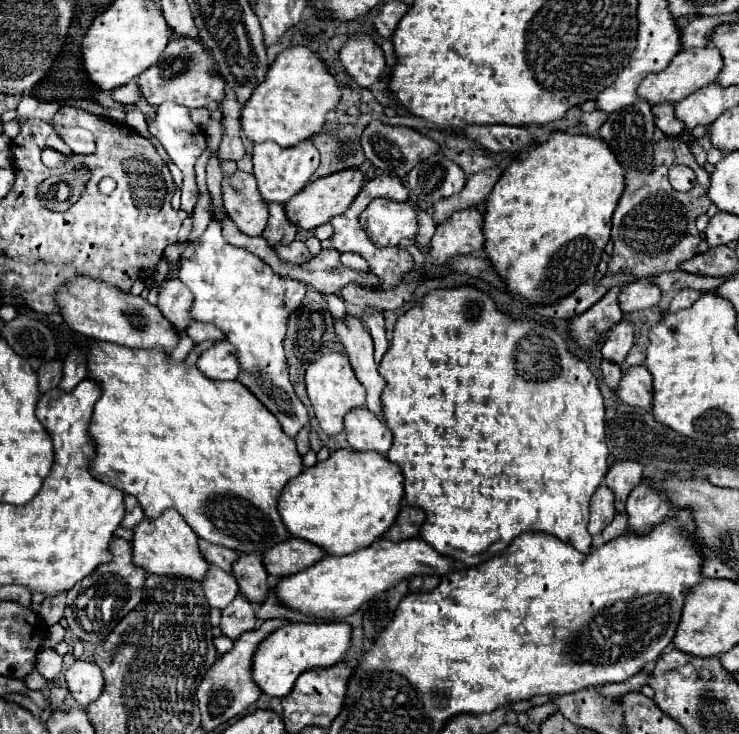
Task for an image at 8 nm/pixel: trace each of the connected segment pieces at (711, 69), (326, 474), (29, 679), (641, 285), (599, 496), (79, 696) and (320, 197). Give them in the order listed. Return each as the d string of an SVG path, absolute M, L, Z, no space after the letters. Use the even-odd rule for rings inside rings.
M715 46L681 50L663 72L643 78L643 84L639 84L639 98L647 100L649 104L663 104L663 102L677 104L679 100L687 98L691 92L713 84L721 68L723 68L723 60L719 56L719 50L715 50Z
M337 450L325 462L317 462L315 466L305 468L299 476L295 476L283 488L277 500L277 508L291 536L307 540L319 546L327 554L343 556L379 540L393 526L401 500L403 500L403 474L393 462L389 462L385 456L377 452Z
M31 672L31 674L27 674L25 678L23 678L23 682L31 688L31 690L43 690L43 688L47 688L51 682L49 680L45 680L41 674L37 674L37 672Z
M635 280L635 282L621 288L619 306L621 306L623 314L627 314L627 312L633 312L633 310L651 308L659 302L659 298L661 298L659 286L655 286L647 280Z
M601 484L597 488L597 492L591 496L591 518L589 518L589 534L591 536L601 534L601 530L611 524L611 520L615 516L613 502L615 502L613 492L605 484Z
M75 662L65 670L69 694L79 706L89 706L103 692L103 676L93 662Z
M343 170L343 172L335 172L331 176L319 178L311 184L307 184L293 200L289 200L285 204L285 214L287 214L289 222L293 222L297 228L311 232L317 226L329 222L333 216L343 214L351 206L355 196L359 194L363 182L365 182L365 176L359 170Z

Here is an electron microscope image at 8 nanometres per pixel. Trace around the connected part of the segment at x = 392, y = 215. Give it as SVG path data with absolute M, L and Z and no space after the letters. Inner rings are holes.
M371 200L359 214L359 224L375 246L397 246L403 238L417 236L417 212L407 202Z

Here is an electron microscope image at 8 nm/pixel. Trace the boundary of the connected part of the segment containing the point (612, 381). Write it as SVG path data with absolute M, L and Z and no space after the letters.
M603 360L603 362L601 362L601 370L603 370L605 384L607 384L609 388L615 388L617 382L619 382L619 378L621 378L621 368L615 366L615 364L611 364L609 360Z

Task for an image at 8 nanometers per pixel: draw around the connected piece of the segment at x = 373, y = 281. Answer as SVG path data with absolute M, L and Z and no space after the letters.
M211 202L211 208L209 208L209 210L211 210L213 218L221 222L223 238L225 238L229 244L239 246L239 248L245 248L247 252L259 256L259 258L261 258L265 264L269 264L279 276L295 278L295 280L299 280L299 282L303 282L303 284L319 290L321 294L337 294L337 292L339 292L343 286L347 286L347 284L357 284L357 286L363 286L363 288L369 288L369 290L379 290L379 288L381 288L381 280L379 280L375 274L371 274L371 272L357 274L357 272L351 272L349 268L345 268L345 266L341 264L341 260L339 260L339 252L337 252L337 250L321 250L321 252L319 252L317 256L313 256L311 262L307 262L307 264L291 264L291 262L281 260L281 258L275 254L275 250L269 248L269 244L267 244L267 240L263 240L263 236L249 238L249 236L245 236L243 232L239 232L239 228L235 228L235 224L233 224L229 218L225 218L225 214L223 214L225 210L219 208L217 204Z

